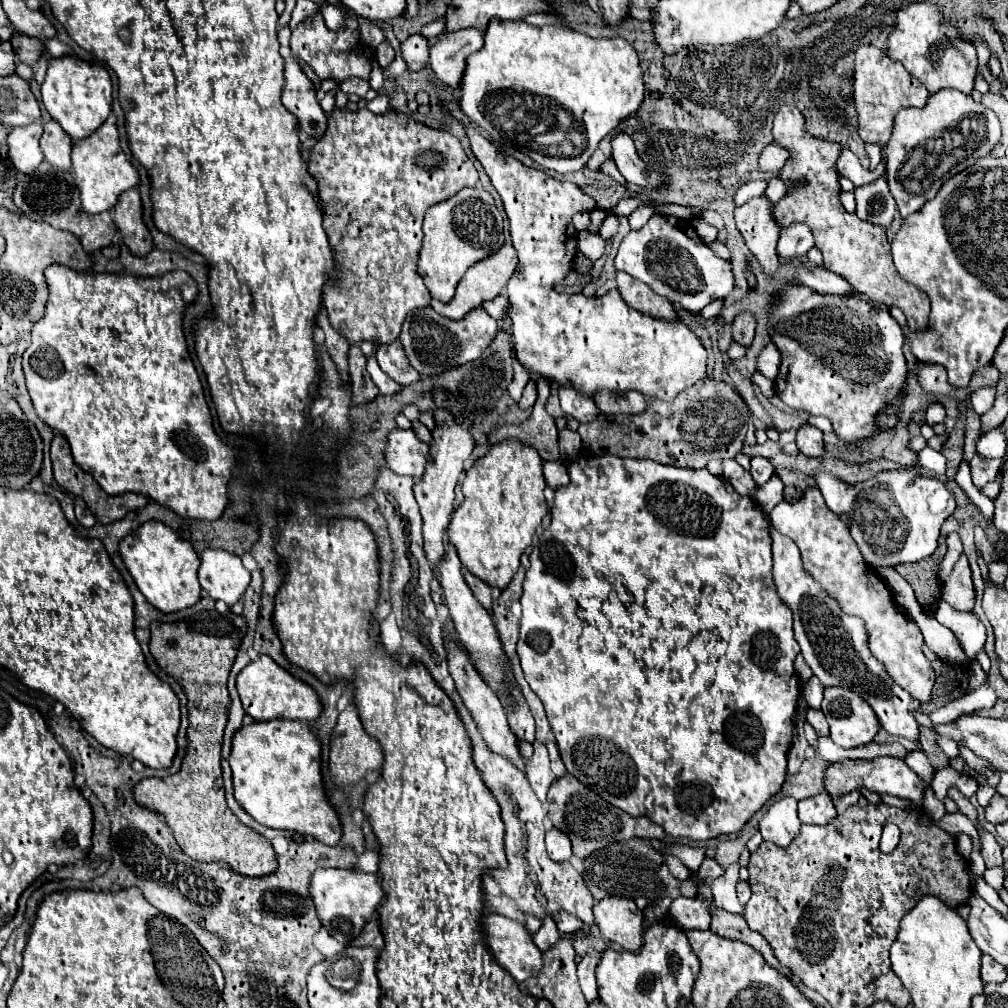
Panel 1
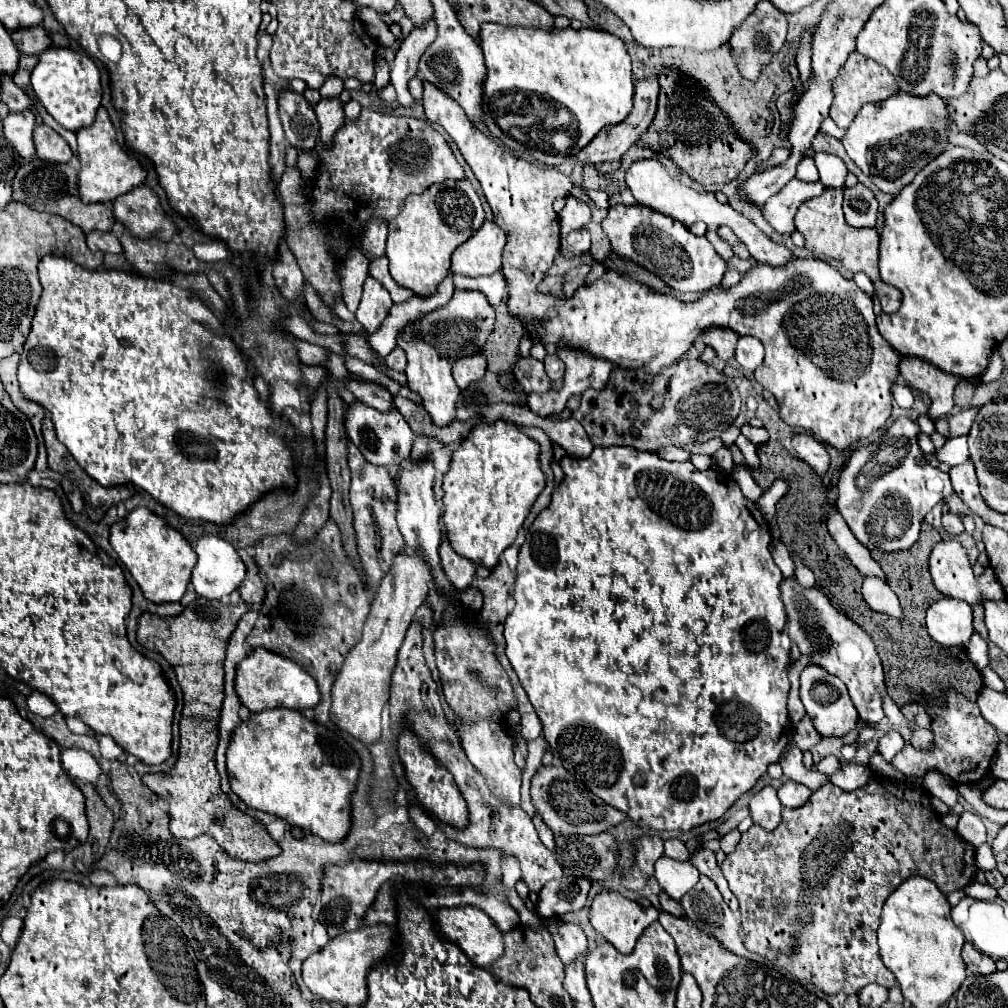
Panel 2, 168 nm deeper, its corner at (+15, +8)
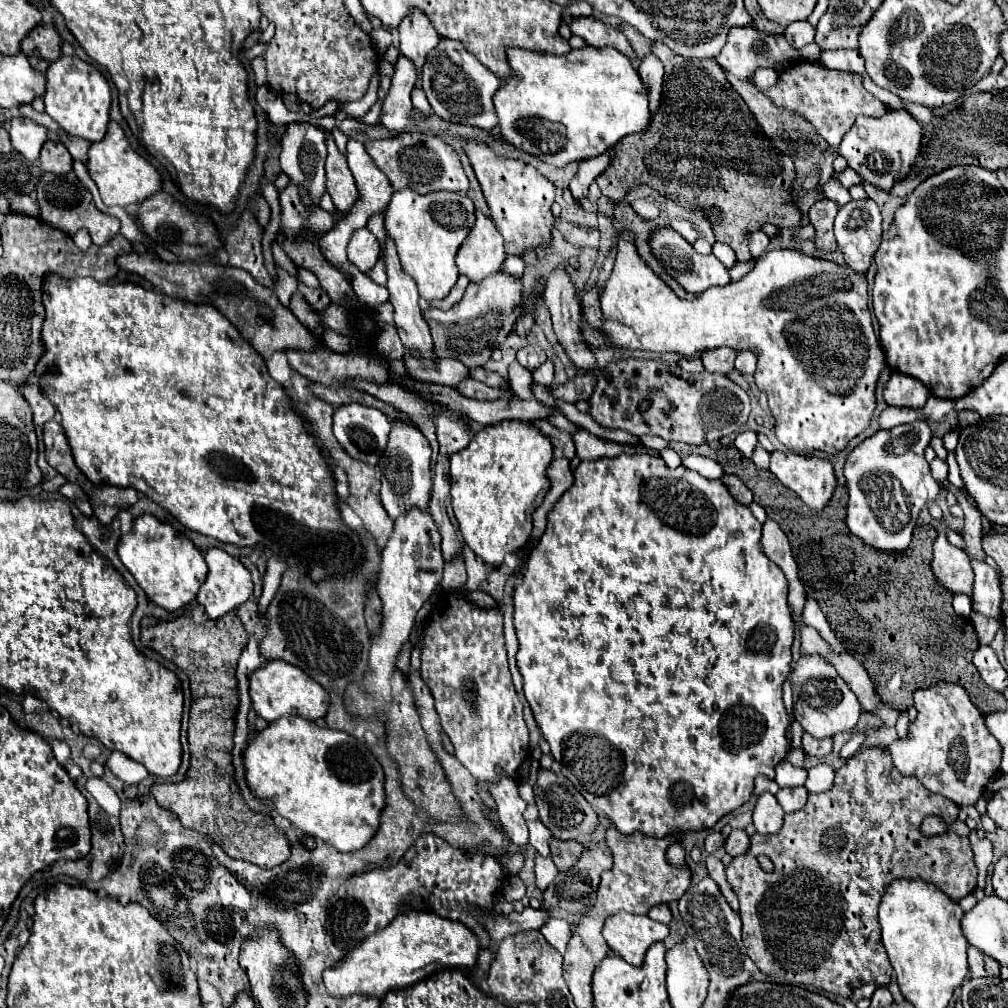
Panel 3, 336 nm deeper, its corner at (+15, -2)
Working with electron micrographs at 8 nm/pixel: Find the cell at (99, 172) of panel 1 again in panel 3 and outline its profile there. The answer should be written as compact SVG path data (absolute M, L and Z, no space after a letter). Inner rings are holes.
M109 122L107 136L101 142L93 142L89 150L89 162L87 162L89 174L95 180L101 198L107 206L131 206L137 202L143 202L145 198L153 196L157 190L161 190L161 174L143 158L139 156L131 146L123 132L123 128L117 122Z

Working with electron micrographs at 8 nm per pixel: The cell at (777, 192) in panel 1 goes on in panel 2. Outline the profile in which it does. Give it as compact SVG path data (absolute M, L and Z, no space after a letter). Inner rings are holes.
M805 156L805 158L797 164L795 178L801 180L801 182L817 182L817 180L819 180L819 174L817 174L817 168L813 166L813 158L811 158L811 156Z

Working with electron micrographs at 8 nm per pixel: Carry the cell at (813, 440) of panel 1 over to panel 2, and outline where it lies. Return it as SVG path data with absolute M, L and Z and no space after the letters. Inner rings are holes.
M795 434L791 440L797 456L805 460L819 476L829 468L829 454L825 446L809 434Z

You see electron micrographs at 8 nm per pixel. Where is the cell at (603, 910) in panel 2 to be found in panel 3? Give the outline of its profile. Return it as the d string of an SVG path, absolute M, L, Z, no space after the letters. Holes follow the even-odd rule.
M617 912L605 920L603 936L613 952L631 966L641 966L653 942L663 942L669 936L669 926L651 920L649 916L633 916Z

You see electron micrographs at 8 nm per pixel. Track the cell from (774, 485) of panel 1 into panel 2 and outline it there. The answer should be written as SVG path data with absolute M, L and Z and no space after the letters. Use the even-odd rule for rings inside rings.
M743 434L737 438L737 442L735 442L737 446L739 446L739 450L743 452L743 456L745 456L745 460L747 460L747 464L753 468L753 470L757 470L759 468L759 458L757 458L757 446L751 442L751 440L747 440Z

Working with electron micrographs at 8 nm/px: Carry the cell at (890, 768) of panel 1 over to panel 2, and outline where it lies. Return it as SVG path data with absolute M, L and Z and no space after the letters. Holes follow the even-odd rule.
M947 692L947 708L931 706L927 712L933 716L933 734L935 734L935 748L931 752L919 752L911 744L907 744L893 760L891 766L899 770L905 776L919 776L927 770L937 770L949 778L953 778L957 784L975 784L979 782L997 750L997 736L995 728L981 716L975 702L969 702L965 696L959 696L957 692Z

